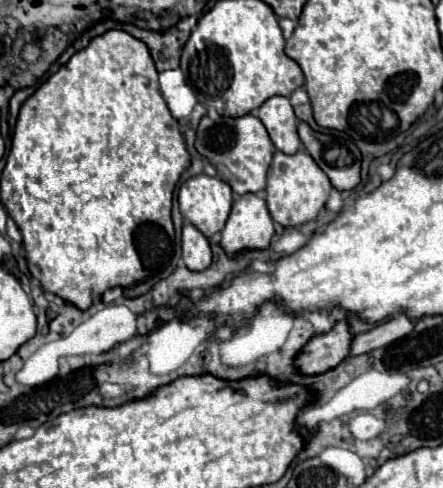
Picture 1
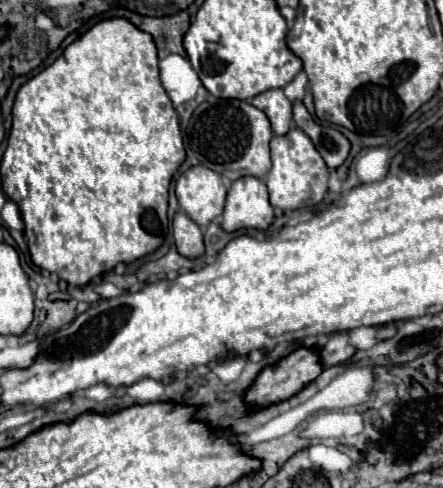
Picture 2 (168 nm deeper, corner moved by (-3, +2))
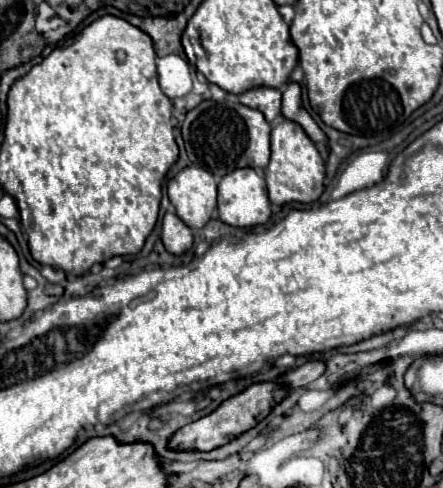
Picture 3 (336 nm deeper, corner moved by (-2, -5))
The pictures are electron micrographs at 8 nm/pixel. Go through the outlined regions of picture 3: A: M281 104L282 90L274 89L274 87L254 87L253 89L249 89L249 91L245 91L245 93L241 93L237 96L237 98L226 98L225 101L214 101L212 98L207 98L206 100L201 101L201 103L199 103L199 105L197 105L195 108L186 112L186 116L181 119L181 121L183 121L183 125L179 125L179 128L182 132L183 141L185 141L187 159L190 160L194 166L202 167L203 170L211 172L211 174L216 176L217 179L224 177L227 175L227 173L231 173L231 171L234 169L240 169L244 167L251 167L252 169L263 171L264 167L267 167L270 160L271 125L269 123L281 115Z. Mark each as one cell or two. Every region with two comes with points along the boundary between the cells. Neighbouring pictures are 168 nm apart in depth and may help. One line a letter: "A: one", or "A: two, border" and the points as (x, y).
A: two, border (236, 99), (242, 104), (256, 108), (269, 122)

